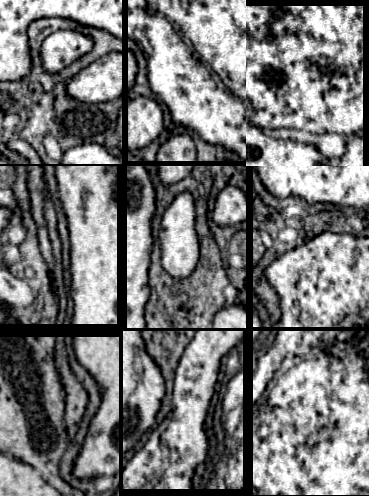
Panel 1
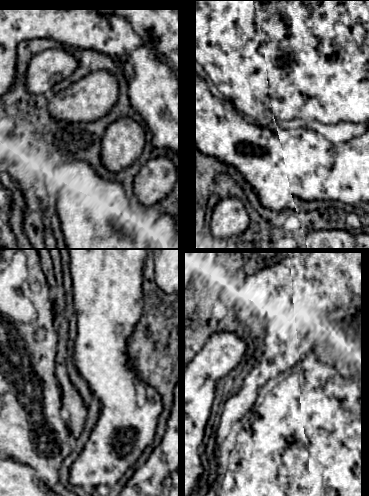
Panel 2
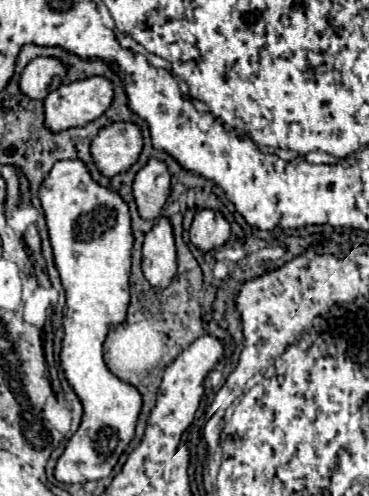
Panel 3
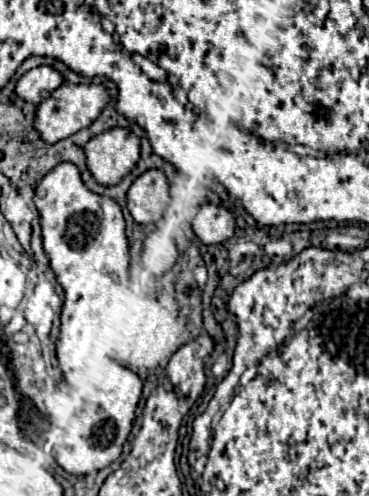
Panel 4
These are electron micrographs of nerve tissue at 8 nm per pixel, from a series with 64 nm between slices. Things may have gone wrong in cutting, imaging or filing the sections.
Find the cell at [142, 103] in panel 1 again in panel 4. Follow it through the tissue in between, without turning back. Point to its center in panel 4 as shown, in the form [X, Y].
[111, 155]

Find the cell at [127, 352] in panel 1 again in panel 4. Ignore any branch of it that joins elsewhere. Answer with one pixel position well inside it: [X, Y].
[85, 234]

